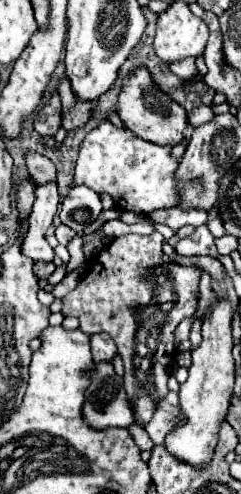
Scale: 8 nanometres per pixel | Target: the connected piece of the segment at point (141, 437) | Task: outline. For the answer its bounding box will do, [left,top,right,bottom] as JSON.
[128,424,152,450]

